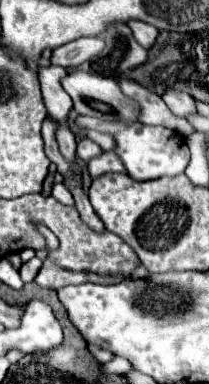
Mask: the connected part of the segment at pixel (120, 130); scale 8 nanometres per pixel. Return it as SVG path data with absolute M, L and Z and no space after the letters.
M76 117L74 123L82 129L96 129L96 131L110 133L116 139L116 149L114 149L116 155L126 165L128 175L134 177L136 181L150 181L162 175L168 175L168 177L180 175L184 173L190 161L190 151L188 151L186 141L166 127L150 127L144 123L132 123L132 125L106 123L106 121L94 121L92 117Z

